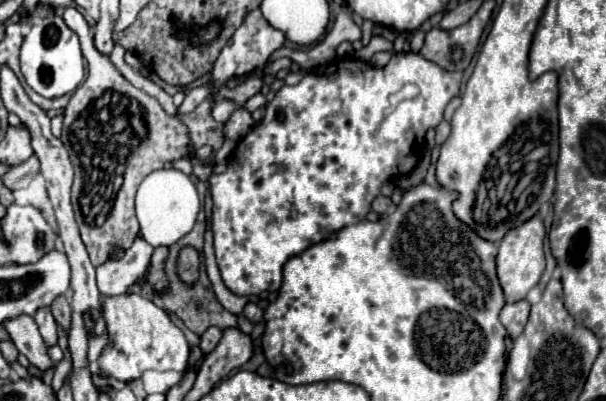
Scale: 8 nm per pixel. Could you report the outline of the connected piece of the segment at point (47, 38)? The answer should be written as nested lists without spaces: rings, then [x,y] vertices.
[[[46,16],[32,24],[20,46],[20,68],[28,86],[44,98],[58,98],[74,92],[84,80],[84,56],[78,36],[64,24],[62,16]]]

